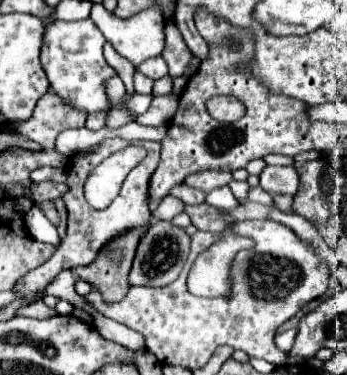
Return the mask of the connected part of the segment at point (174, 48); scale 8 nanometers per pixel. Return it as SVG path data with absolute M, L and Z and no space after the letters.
M172 24L166 26L166 46L164 46L162 58L166 60L172 78L182 76L188 70L188 64L192 58L182 34L178 34L178 28Z

